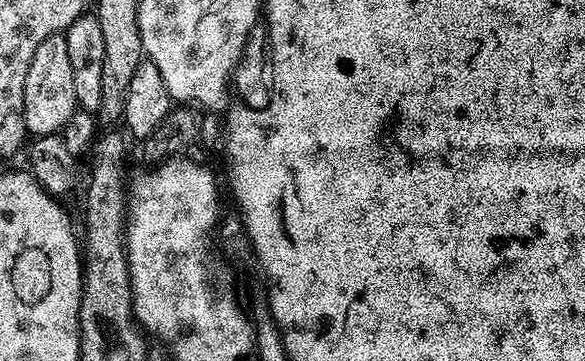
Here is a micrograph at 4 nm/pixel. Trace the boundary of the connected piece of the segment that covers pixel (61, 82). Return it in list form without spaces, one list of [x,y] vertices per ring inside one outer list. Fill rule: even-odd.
[[[54,34],[34,50],[30,70],[26,74],[24,87],[24,131],[29,137],[55,136],[63,133],[72,115],[78,111],[76,105],[73,71],[70,70],[67,38]]]

